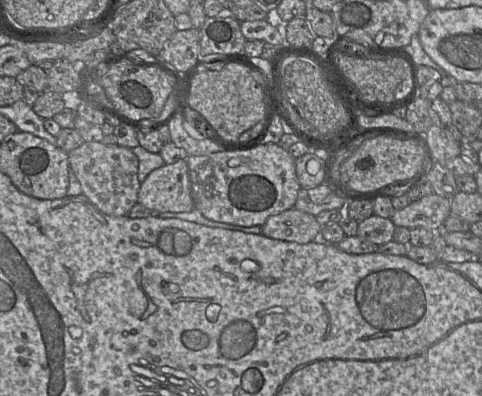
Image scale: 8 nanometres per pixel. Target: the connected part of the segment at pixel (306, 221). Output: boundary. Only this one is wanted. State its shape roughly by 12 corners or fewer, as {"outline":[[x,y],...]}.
{"outline":[[293,207],[270,216],[262,234],[306,244],[321,240],[316,216]]}

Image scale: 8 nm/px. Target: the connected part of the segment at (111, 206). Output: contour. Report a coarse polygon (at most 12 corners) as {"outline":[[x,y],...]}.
{"outline":[[84,142],[69,167],[100,212],[127,216],[138,202],[132,149]]}

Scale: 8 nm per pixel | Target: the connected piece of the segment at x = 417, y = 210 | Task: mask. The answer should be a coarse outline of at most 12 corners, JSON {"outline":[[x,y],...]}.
{"outline":[[432,193],[395,210],[395,226],[440,232],[451,199]]}

